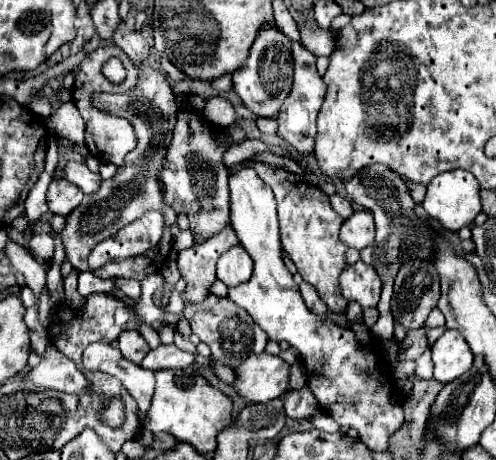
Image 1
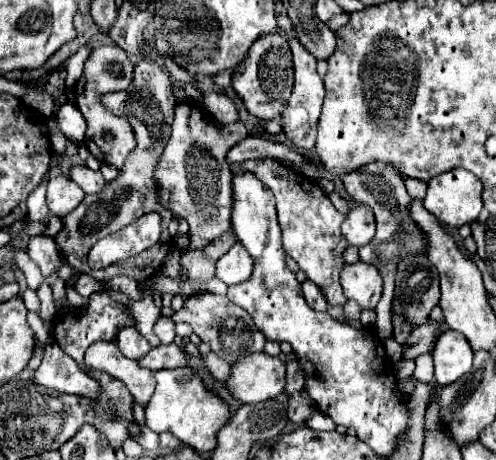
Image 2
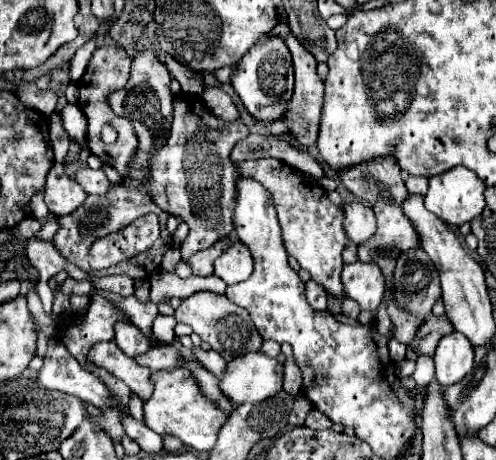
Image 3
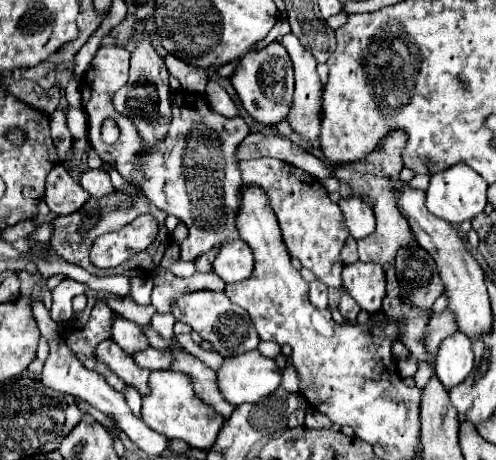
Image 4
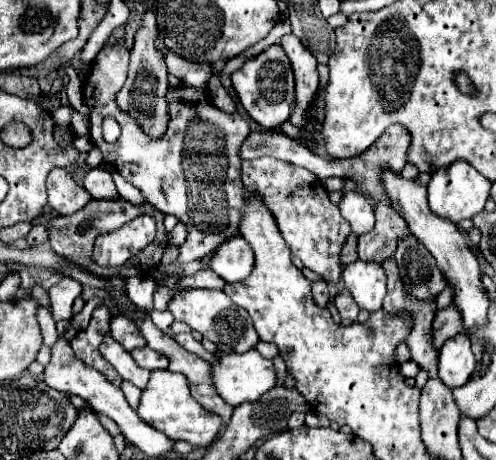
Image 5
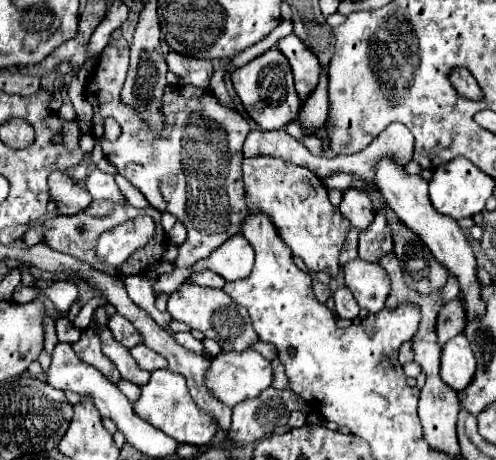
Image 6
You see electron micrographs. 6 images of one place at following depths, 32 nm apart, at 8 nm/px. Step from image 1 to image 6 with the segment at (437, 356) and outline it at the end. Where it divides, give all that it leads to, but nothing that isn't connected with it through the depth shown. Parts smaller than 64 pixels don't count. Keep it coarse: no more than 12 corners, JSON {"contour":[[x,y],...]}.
{"contour":[[462,334],[442,348],[440,376],[450,388],[468,388],[476,358]]}

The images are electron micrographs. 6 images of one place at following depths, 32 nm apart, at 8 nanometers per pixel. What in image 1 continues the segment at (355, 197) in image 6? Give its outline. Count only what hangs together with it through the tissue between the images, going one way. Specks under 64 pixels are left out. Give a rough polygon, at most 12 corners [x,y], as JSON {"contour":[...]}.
{"contour":[[356,208],[344,220],[340,240],[366,248],[374,240],[374,218]]}

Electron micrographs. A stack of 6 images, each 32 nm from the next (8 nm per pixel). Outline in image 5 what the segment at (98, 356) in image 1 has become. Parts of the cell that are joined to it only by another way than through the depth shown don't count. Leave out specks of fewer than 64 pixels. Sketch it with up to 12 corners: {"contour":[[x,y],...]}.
{"contour":[[110,334],[102,356],[124,380],[144,388],[150,372],[140,368]]}

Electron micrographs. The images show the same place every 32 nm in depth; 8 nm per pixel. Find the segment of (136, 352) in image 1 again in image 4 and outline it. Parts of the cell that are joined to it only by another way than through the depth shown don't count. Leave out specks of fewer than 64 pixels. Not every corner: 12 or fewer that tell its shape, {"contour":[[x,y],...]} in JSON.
{"contour":[[118,316],[112,340],[128,354],[148,348],[140,326]]}

